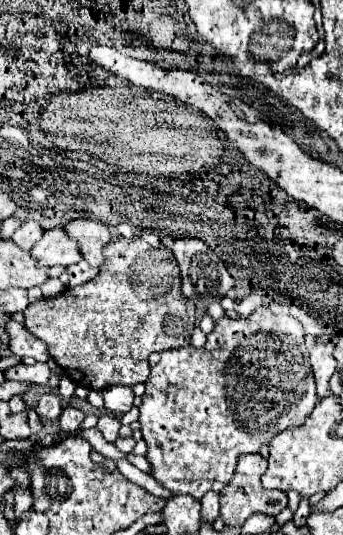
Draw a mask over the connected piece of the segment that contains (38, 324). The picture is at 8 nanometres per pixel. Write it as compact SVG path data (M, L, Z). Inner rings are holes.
M143 237L119 239L105 245L103 255L105 255L105 263L101 267L107 265L105 273L101 271L93 281L67 289L57 297L39 299L23 311L25 315L23 325L31 335L47 343L49 355L65 371L65 375L73 383L95 391L113 385L133 387L137 383L143 383L149 377L147 357L153 351L187 347L195 327L195 303L181 295L179 267L175 263L173 253L165 245L153 247Z

